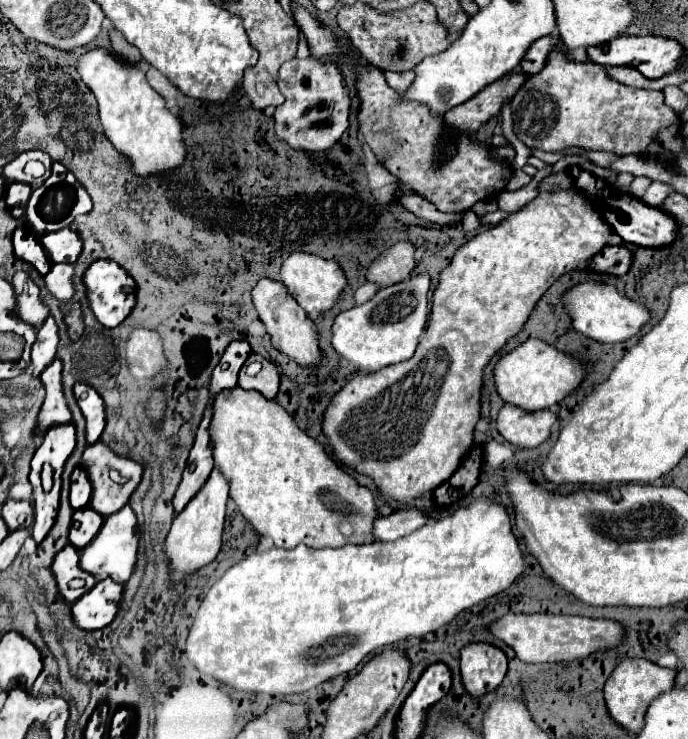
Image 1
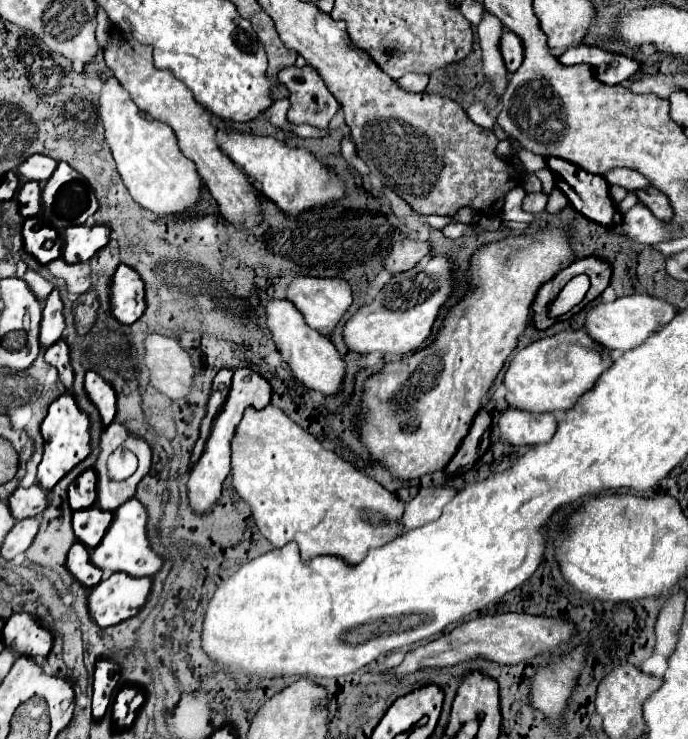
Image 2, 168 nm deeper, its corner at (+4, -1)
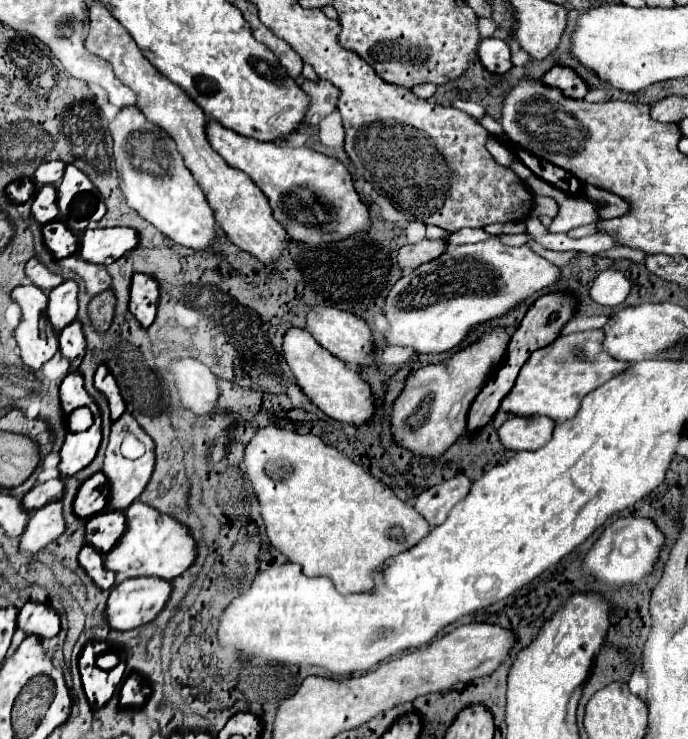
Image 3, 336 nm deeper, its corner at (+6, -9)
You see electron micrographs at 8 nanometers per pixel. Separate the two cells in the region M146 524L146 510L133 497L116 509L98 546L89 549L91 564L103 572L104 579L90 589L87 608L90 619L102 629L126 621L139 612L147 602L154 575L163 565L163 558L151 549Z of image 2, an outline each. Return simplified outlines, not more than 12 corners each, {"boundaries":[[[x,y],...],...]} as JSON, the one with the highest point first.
{"boundaries":[[[136,497],[113,513],[91,564],[154,577],[163,558],[151,549],[146,510]],[[116,572],[90,589],[90,619],[104,629],[135,616],[153,577]]]}

